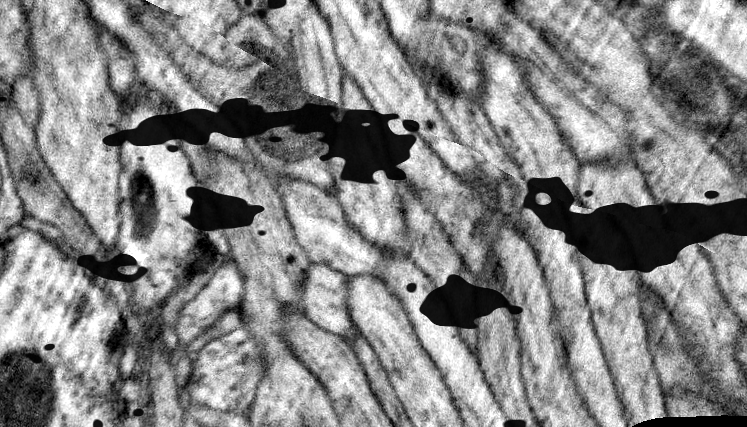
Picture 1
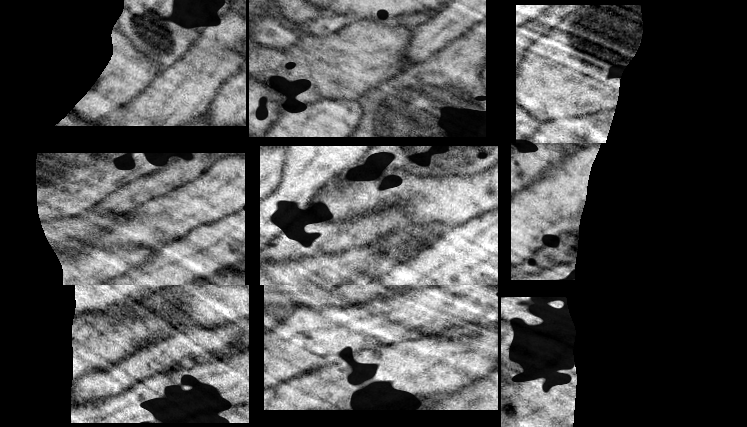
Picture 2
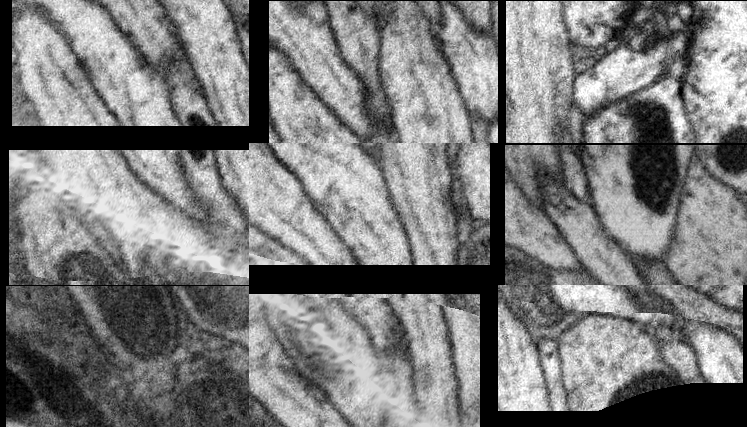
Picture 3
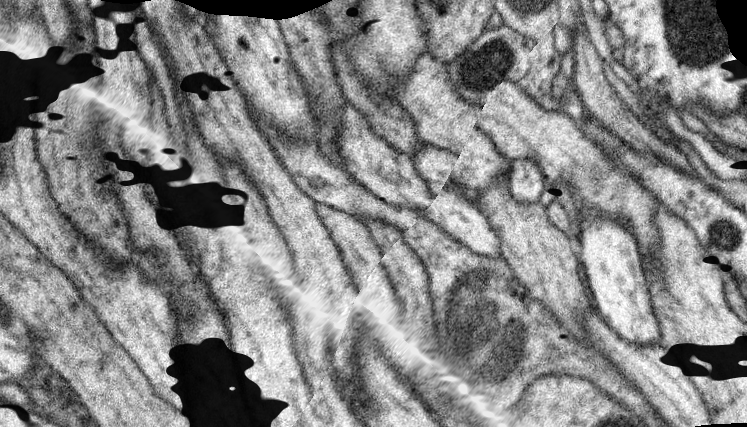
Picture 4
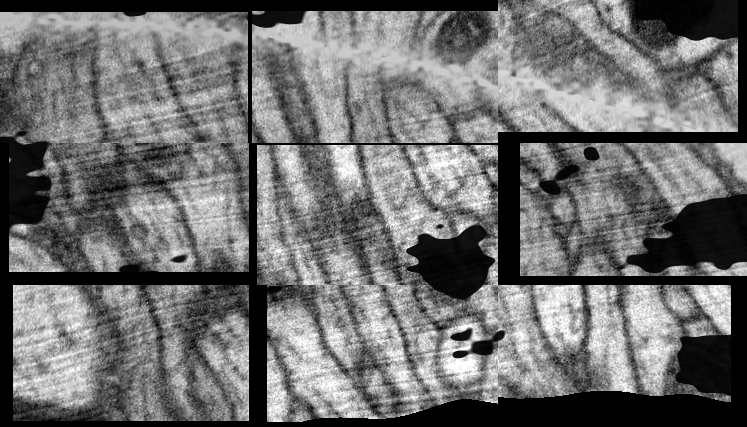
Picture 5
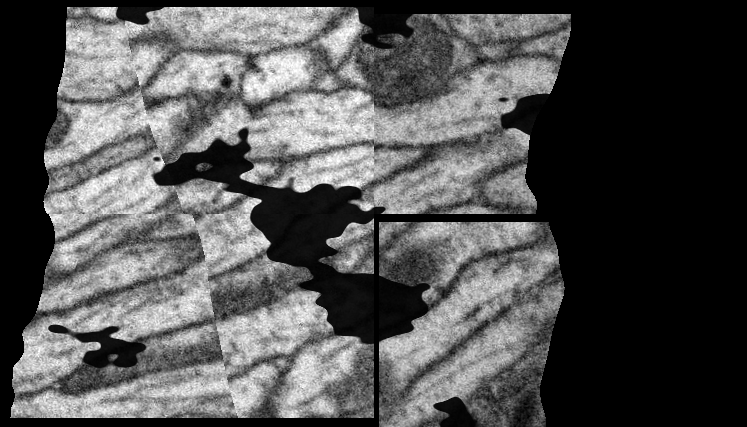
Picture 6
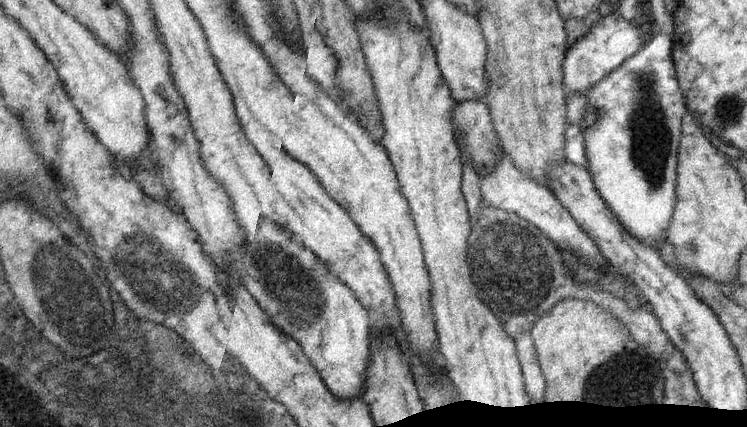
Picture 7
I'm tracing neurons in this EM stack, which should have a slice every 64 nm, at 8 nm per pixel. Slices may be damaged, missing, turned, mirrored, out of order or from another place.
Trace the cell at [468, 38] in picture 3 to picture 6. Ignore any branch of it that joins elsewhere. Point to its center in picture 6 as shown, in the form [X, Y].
[206, 73]

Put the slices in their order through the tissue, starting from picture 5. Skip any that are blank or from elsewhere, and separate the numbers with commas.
5, 4, 2, 1, 6, 7, 3

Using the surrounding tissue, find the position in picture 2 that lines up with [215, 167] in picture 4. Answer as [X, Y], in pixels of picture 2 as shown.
[214, 320]

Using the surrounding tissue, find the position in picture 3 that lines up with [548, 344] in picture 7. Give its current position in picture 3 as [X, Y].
[574, 365]

